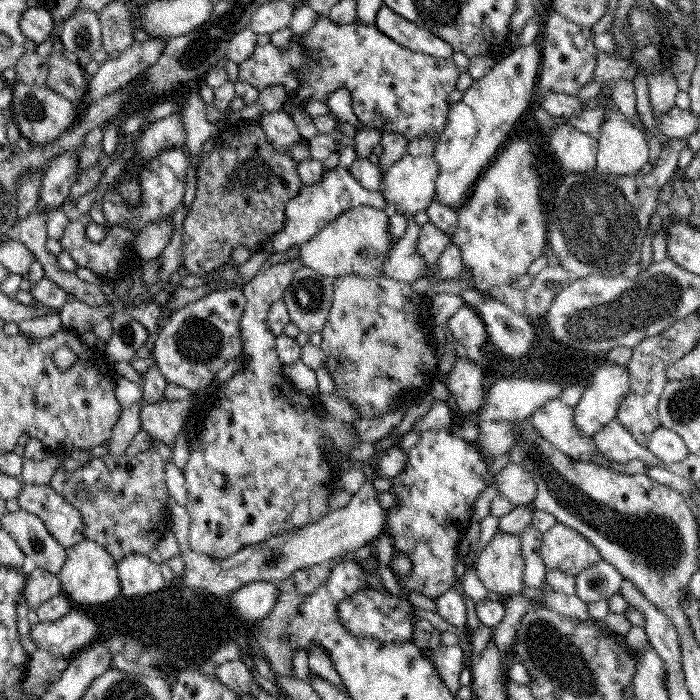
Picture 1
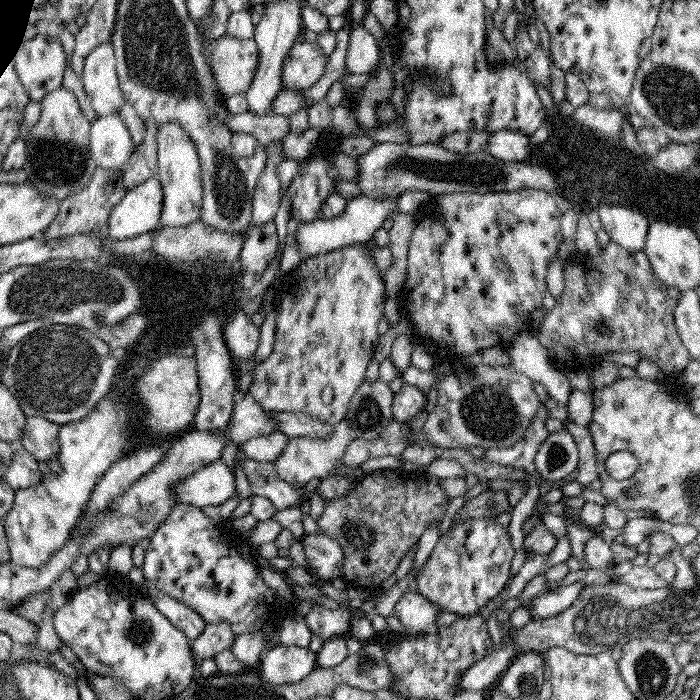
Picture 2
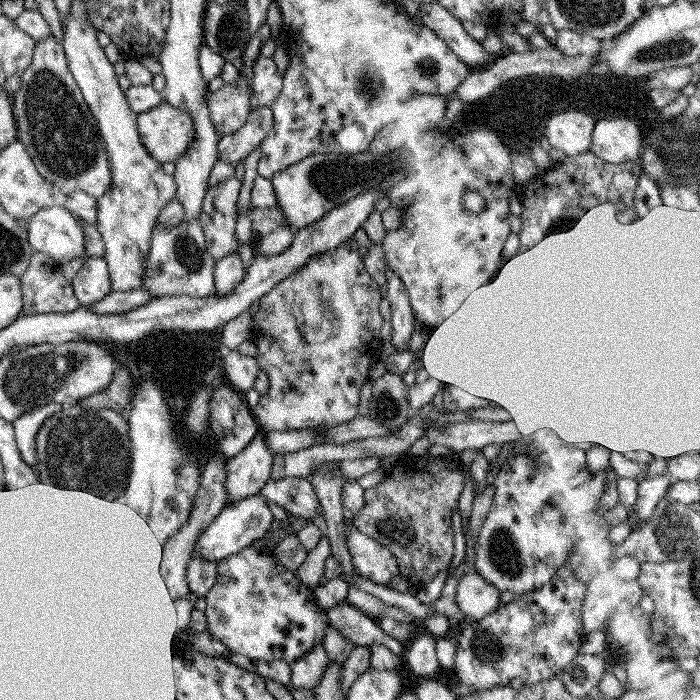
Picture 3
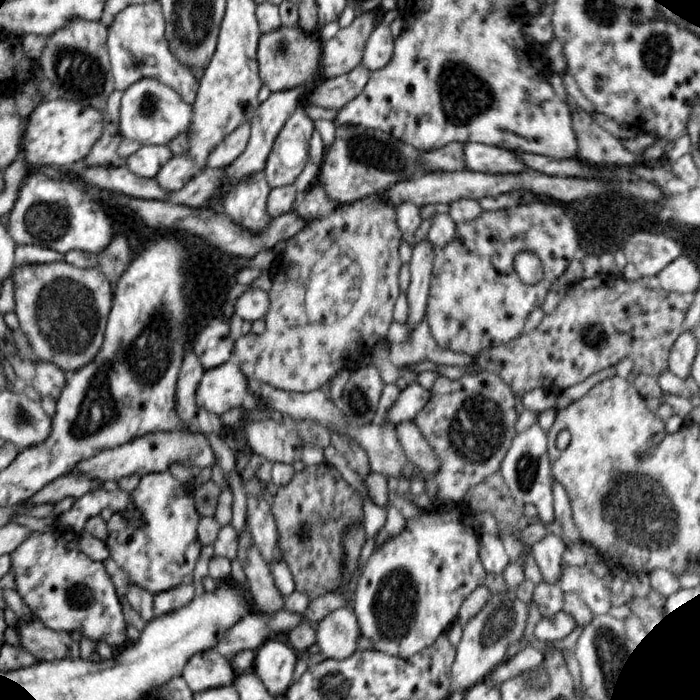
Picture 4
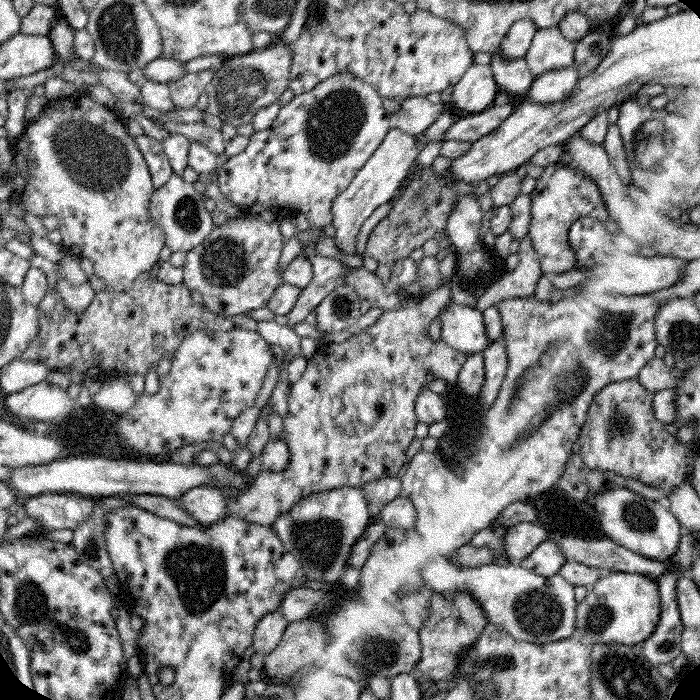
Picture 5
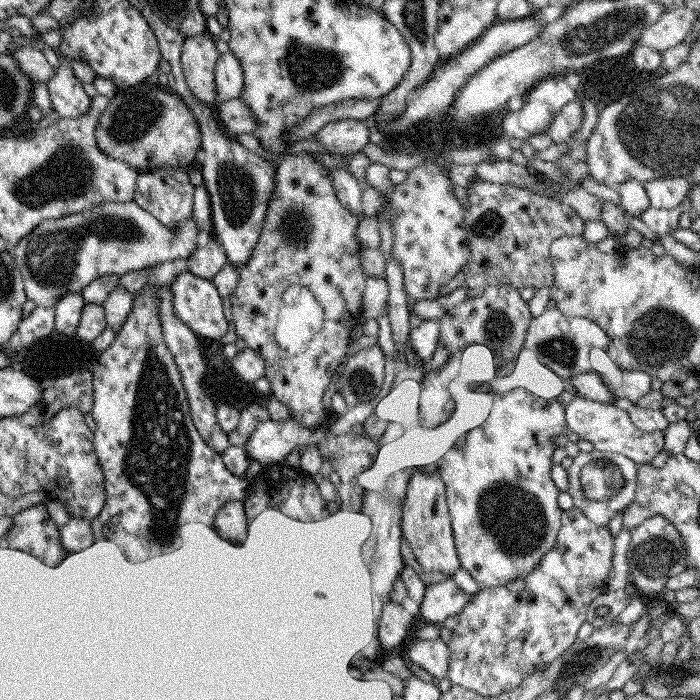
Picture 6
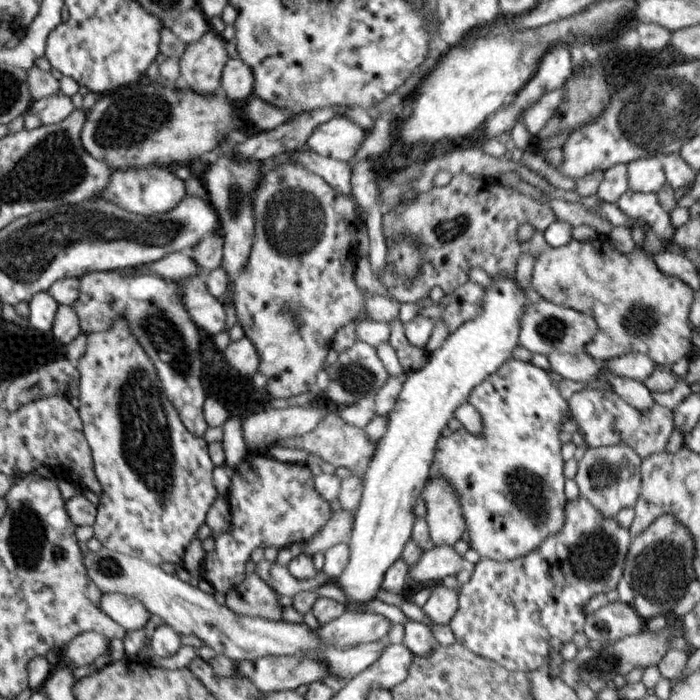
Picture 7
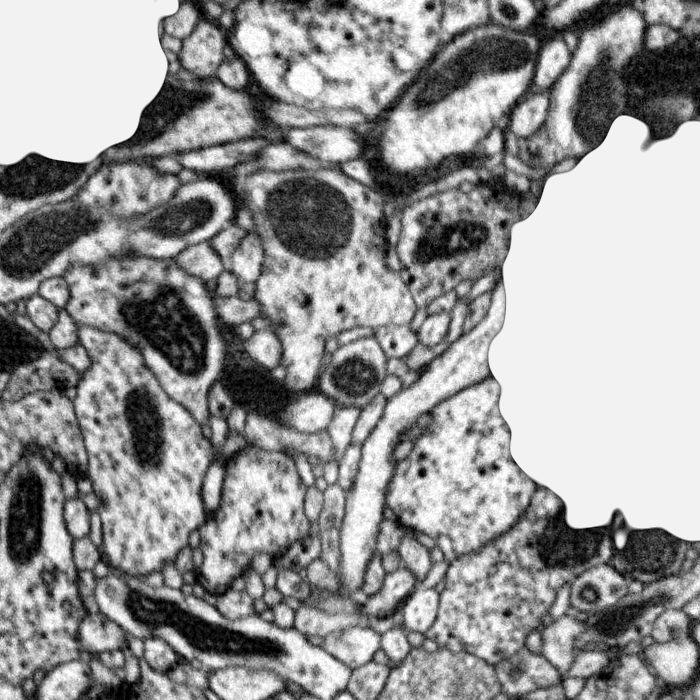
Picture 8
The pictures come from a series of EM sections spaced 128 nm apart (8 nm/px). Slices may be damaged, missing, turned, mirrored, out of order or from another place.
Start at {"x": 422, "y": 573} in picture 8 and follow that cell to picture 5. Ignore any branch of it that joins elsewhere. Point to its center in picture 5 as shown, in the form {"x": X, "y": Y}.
{"x": 377, "y": 183}

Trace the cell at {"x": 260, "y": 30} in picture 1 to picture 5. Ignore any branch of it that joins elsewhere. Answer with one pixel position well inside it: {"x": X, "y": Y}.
{"x": 553, "y": 86}

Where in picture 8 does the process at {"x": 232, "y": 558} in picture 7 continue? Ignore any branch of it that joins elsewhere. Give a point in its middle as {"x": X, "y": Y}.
{"x": 263, "y": 503}

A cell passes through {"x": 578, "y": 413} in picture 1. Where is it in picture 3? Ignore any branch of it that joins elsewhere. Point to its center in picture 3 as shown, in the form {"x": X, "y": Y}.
{"x": 93, "y": 282}

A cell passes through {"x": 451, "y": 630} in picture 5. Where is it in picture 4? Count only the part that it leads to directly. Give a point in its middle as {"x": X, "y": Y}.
{"x": 228, "y": 89}

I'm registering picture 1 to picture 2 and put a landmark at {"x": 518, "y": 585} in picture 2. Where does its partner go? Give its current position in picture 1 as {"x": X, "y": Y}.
{"x": 95, "y": 199}

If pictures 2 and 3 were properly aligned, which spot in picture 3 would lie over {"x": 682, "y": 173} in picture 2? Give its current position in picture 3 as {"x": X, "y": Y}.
{"x": 619, "y": 71}

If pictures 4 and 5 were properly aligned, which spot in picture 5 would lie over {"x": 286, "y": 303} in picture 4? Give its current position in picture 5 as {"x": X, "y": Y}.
{"x": 402, "y": 398}

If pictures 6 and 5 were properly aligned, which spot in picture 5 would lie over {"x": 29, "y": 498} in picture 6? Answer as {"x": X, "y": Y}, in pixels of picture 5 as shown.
{"x": 675, "y": 439}

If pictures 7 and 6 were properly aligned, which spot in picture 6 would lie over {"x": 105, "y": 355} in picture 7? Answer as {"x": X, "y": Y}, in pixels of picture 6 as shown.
{"x": 116, "y": 360}

